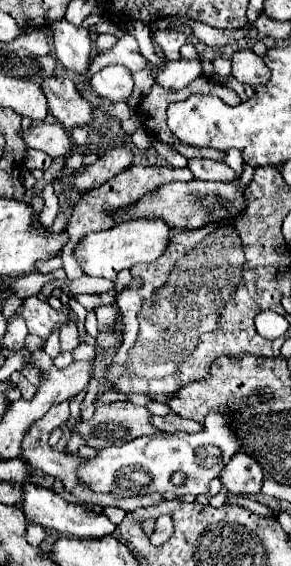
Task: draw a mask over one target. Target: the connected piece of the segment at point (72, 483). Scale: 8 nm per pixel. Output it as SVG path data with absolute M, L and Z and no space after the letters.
M63 402L63 404L59 404L59 406L51 406L49 408L49 412L47 414L43 414L37 422L33 422L33 426L31 426L31 430L27 430L27 434L25 434L25 438L23 438L23 442L21 442L21 454L19 454L19 458L23 458L25 462L29 462L33 468L37 468L37 470L43 470L45 474L49 474L49 476L53 476L53 478L61 478L61 482L65 484L65 488L77 498L77 500L81 500L81 504L91 504L91 506L119 506L119 508L123 508L123 510L135 510L135 508L147 508L147 506L153 506L153 504L159 504L161 500L163 500L163 496L161 494L151 494L151 496L139 496L139 498L125 498L125 500L115 500L111 494L97 494L97 492L93 492L93 490L89 490L87 486L83 486L79 480L77 480L77 466L83 462L81 458L73 458L73 456L67 456L67 454L55 454L55 450L47 444L47 440L49 440L49 436L51 436L51 432L57 428L57 426L61 426L65 420L69 418L69 402Z

